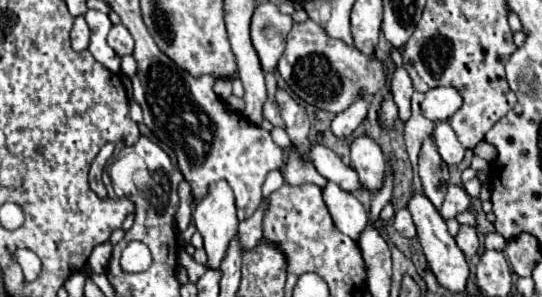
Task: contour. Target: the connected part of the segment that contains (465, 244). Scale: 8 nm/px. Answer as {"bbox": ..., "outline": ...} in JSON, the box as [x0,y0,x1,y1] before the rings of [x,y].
{"bbox":[456,225,478,257],"outline":[[[462,225],[462,227],[460,227],[460,233],[456,235],[456,243],[458,243],[458,247],[462,249],[462,253],[464,253],[466,257],[476,255],[476,251],[478,251],[476,229],[474,229],[474,227],[466,227],[466,225]]]}

